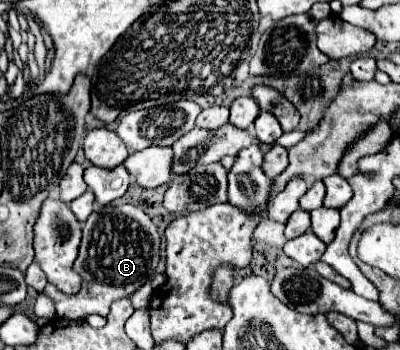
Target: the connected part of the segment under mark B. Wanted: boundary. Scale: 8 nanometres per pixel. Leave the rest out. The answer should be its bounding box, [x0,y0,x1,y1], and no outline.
[44,205,160,321]

